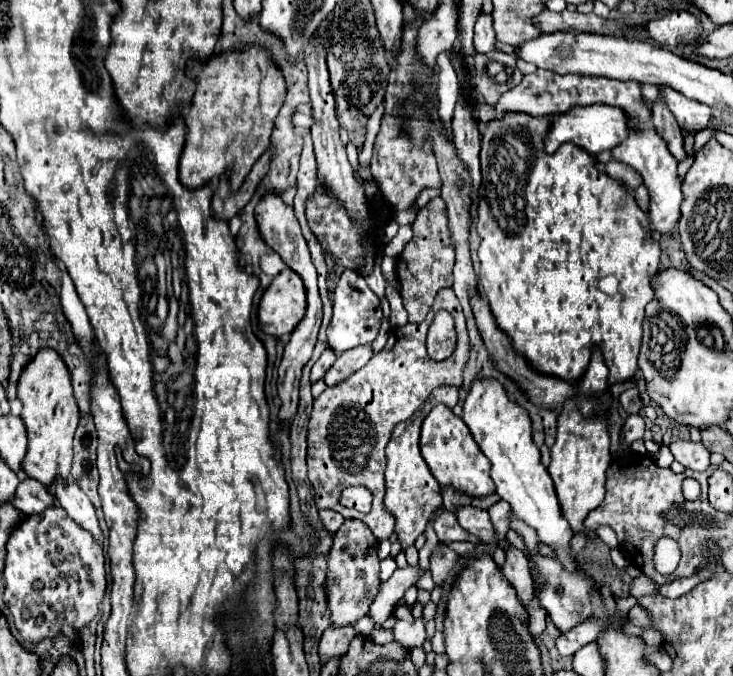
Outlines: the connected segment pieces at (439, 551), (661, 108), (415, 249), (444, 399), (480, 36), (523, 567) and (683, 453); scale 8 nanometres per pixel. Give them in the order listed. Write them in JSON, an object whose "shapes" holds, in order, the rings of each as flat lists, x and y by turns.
{"shapes":[[[436,545,432,555,430,555,430,573,432,573,432,579,436,585,440,585,448,573,456,567,456,559,458,555,448,549,448,547,442,547,442,545]],[[658,97,654,101,654,109,652,109,652,119,656,123,658,133,664,137,664,141,668,143,670,153,676,157,676,161,684,161,686,159,686,151,684,151,684,137,682,131,674,119,674,115,668,111,666,103]],[[442,197,432,199,426,207,418,211,418,217,412,229,414,229,414,239,398,257,396,275,400,281,400,295,408,311,408,317,412,323,420,323,430,311,436,293,444,287,452,287,454,245,452,245,452,235,450,235,448,217,446,217,446,203,442,201]],[[438,387,438,389,434,389,430,399,424,403,424,413,428,413,438,403,444,403,446,407,452,409,458,403,458,389,456,387]],[[480,11,474,25,474,47,478,53,488,53,496,49,494,45,496,45,496,33,492,27,492,15]],[[508,547,506,561,502,565,502,573,508,579,508,583,516,589,518,599,522,603,528,603,532,599,532,579,530,579,530,563,522,551,516,547]],[[674,441,668,445,674,459,692,471,706,471,710,465,710,453,702,443,692,441]]]}

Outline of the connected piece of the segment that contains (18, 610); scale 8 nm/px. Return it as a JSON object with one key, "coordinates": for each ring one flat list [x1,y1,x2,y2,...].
{"coordinates":[[48,507,44,515,28,515,16,525,6,543,6,563,2,575,6,581,4,601,14,617,16,629,32,643,62,635,62,625,70,625,72,629,88,625,100,611,100,603,106,593,102,545,96,543,88,531,78,527,62,507]]}

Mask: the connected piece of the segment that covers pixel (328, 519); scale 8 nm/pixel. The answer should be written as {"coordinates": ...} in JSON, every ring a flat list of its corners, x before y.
{"coordinates":[[330,509,320,511,320,519,322,519,324,529,326,529,328,533,336,533,338,527,344,523,344,517,340,517,340,513,334,513,334,511,330,511]]}

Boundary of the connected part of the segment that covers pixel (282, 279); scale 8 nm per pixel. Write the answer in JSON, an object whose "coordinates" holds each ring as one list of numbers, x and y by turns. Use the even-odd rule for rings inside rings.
{"coordinates":[[284,269,258,303,258,323,266,335,284,337,294,331,306,311,306,289,292,269]]}

